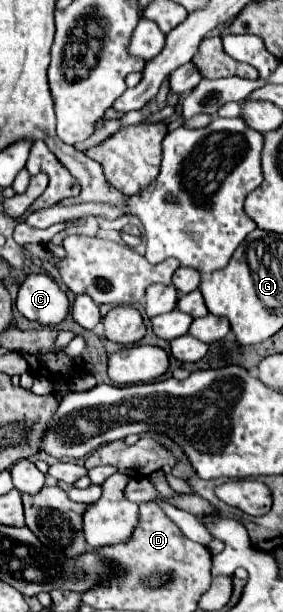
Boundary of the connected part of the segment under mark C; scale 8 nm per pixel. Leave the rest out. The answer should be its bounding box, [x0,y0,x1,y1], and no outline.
[17,274,69,326]

